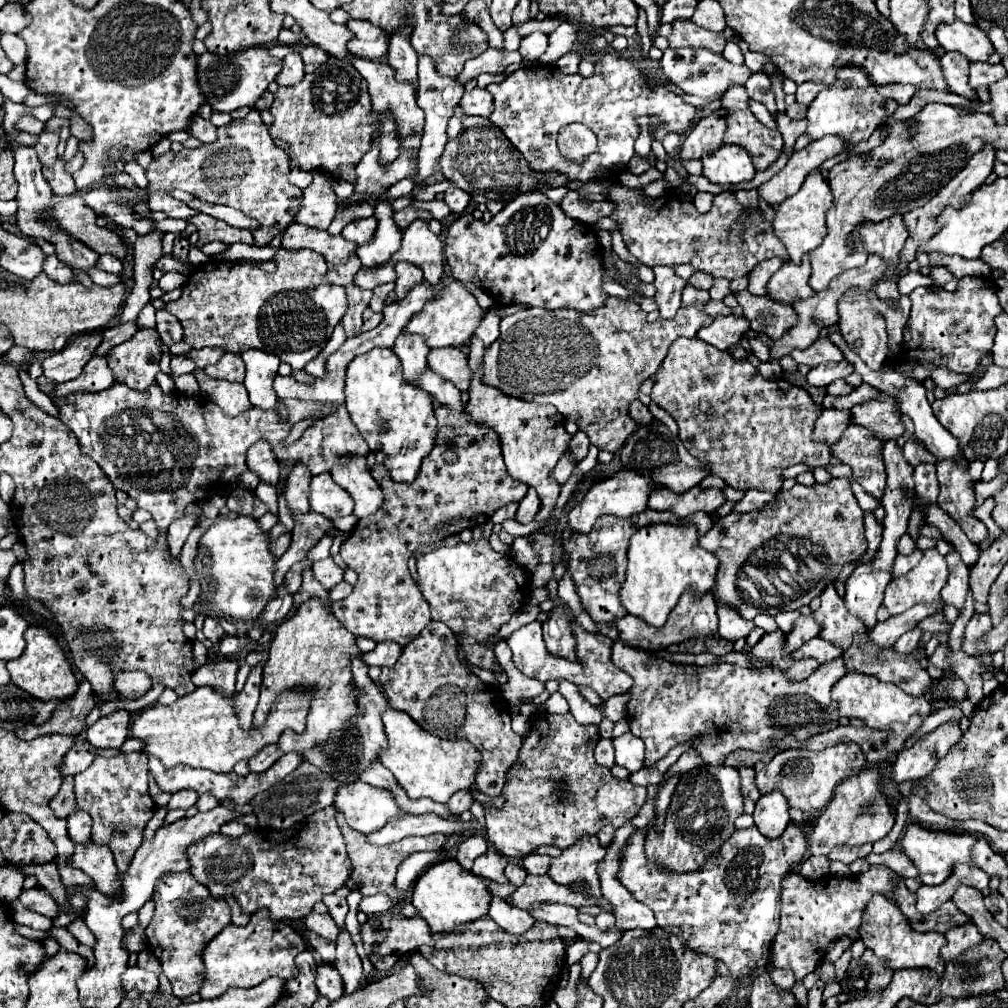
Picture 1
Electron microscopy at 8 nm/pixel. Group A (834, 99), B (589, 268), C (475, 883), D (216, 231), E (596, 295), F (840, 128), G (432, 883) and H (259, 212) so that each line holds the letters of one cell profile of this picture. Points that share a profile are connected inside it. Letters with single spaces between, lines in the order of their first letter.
A F
B E
C G
D
H

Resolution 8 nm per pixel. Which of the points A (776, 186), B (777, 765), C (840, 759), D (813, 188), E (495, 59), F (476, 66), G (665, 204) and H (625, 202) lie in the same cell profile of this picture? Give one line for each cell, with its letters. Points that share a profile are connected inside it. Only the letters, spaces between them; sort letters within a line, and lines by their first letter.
A
B C
D
E F
G H

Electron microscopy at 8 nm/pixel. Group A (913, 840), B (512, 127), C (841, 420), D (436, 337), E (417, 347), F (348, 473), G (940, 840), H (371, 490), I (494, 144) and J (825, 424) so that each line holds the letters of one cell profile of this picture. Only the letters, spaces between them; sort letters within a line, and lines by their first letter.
A G
B
C J
D
E
F H
I

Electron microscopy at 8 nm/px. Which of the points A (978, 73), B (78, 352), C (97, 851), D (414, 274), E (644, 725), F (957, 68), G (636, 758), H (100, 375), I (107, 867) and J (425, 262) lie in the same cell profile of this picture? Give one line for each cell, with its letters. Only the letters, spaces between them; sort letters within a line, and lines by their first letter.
A
B
C I
D
E
F
G
H
J

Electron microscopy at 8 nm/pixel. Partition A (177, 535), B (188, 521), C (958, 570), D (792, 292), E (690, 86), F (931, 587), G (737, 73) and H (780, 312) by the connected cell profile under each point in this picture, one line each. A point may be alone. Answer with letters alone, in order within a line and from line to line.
A B
C
D
E G
F
H

